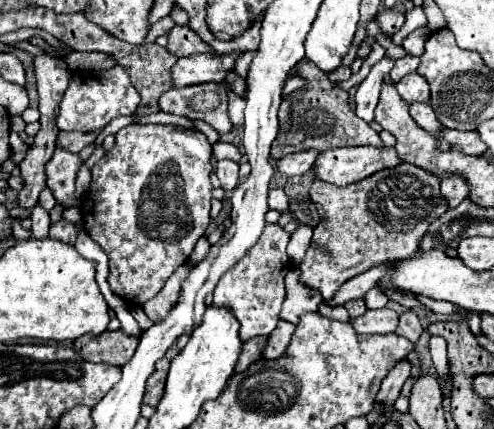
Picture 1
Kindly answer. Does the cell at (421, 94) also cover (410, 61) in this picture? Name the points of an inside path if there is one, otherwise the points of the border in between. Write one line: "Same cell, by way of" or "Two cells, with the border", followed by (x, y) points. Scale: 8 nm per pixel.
Two cells, with the border (395, 83), (399, 82), (399, 80), (401, 80), (403, 76), (406, 76), (407, 74), (417, 71)

